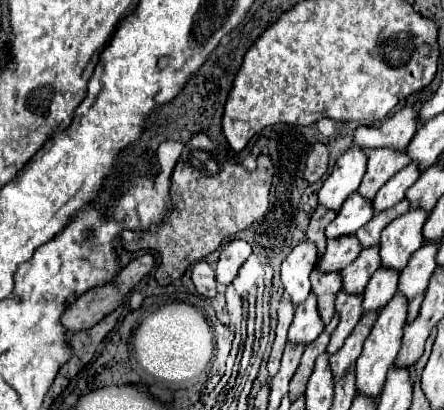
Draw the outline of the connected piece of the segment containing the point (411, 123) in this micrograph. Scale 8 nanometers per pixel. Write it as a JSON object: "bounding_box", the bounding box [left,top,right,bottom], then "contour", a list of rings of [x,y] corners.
{"bounding_box":[353,107,417,151],"contour":[[[405,107],[377,125],[359,125],[355,129],[353,145],[361,149],[391,147],[395,151],[405,151],[415,131],[417,131],[417,113],[413,111],[413,107]]]}

